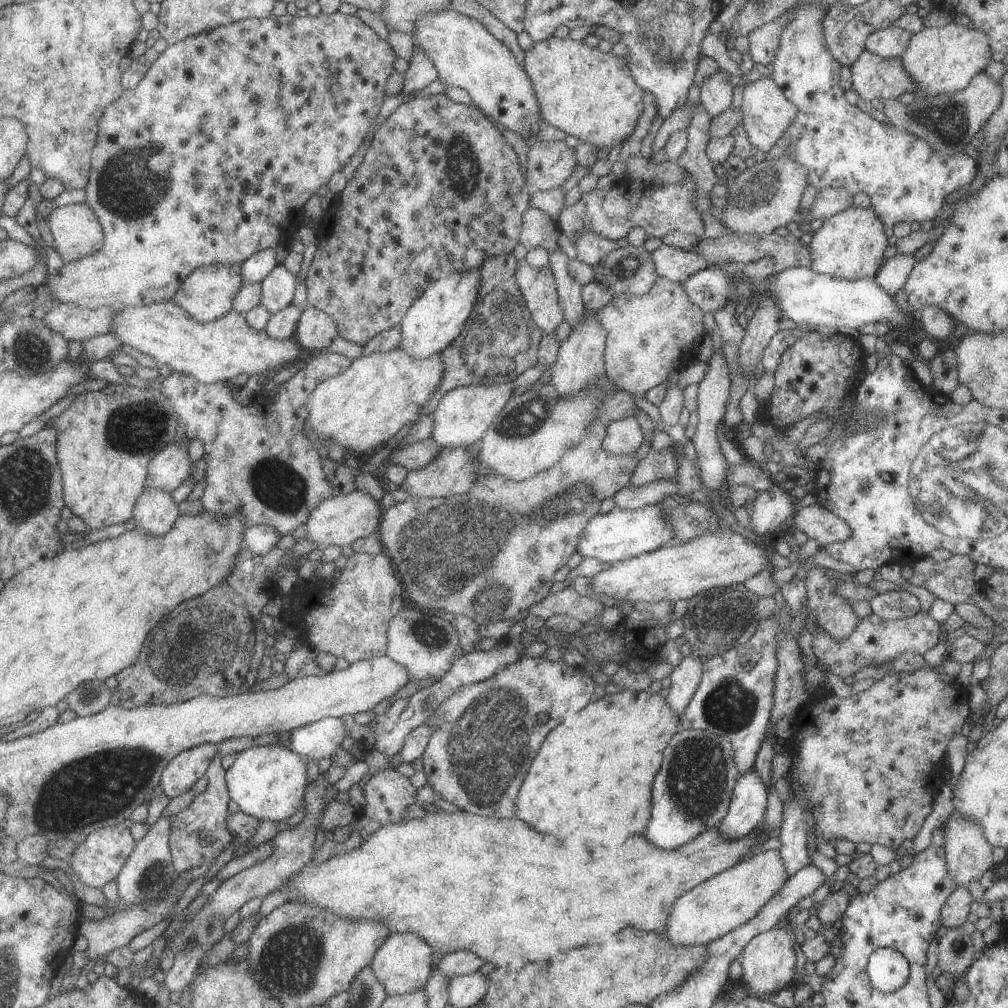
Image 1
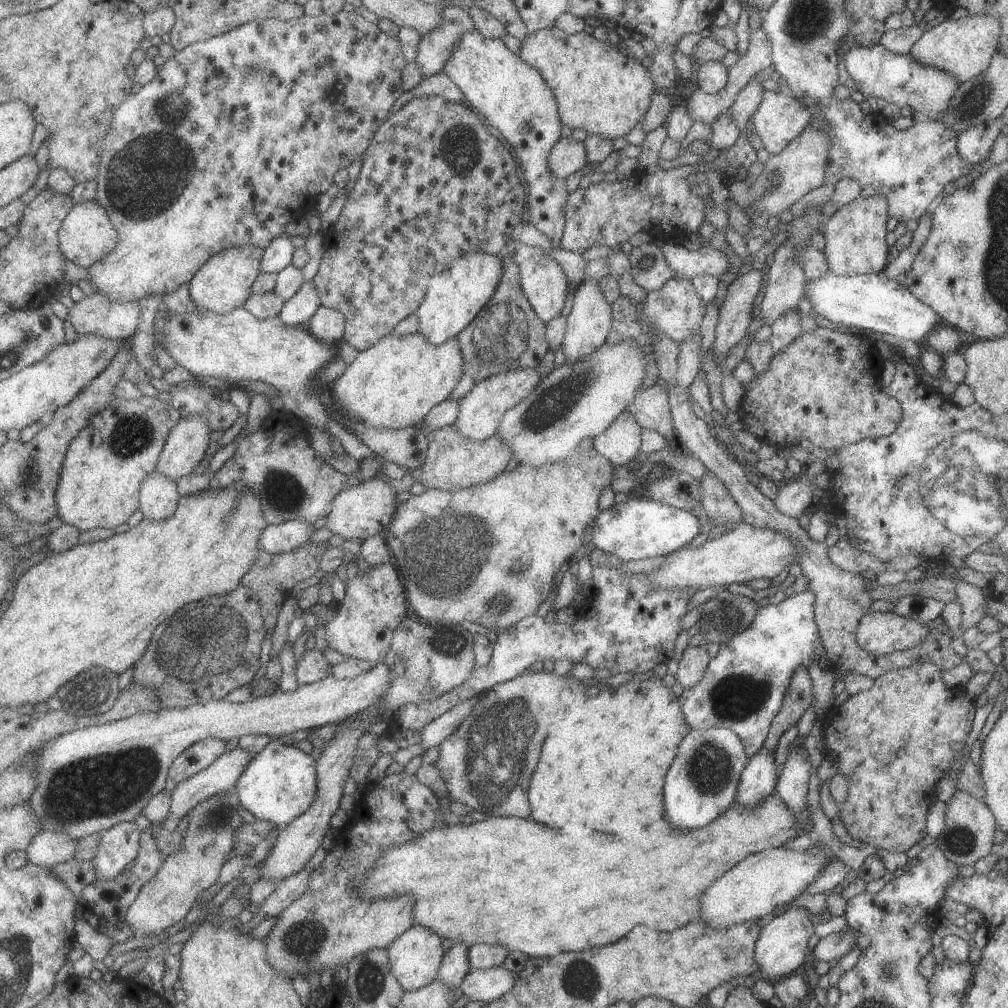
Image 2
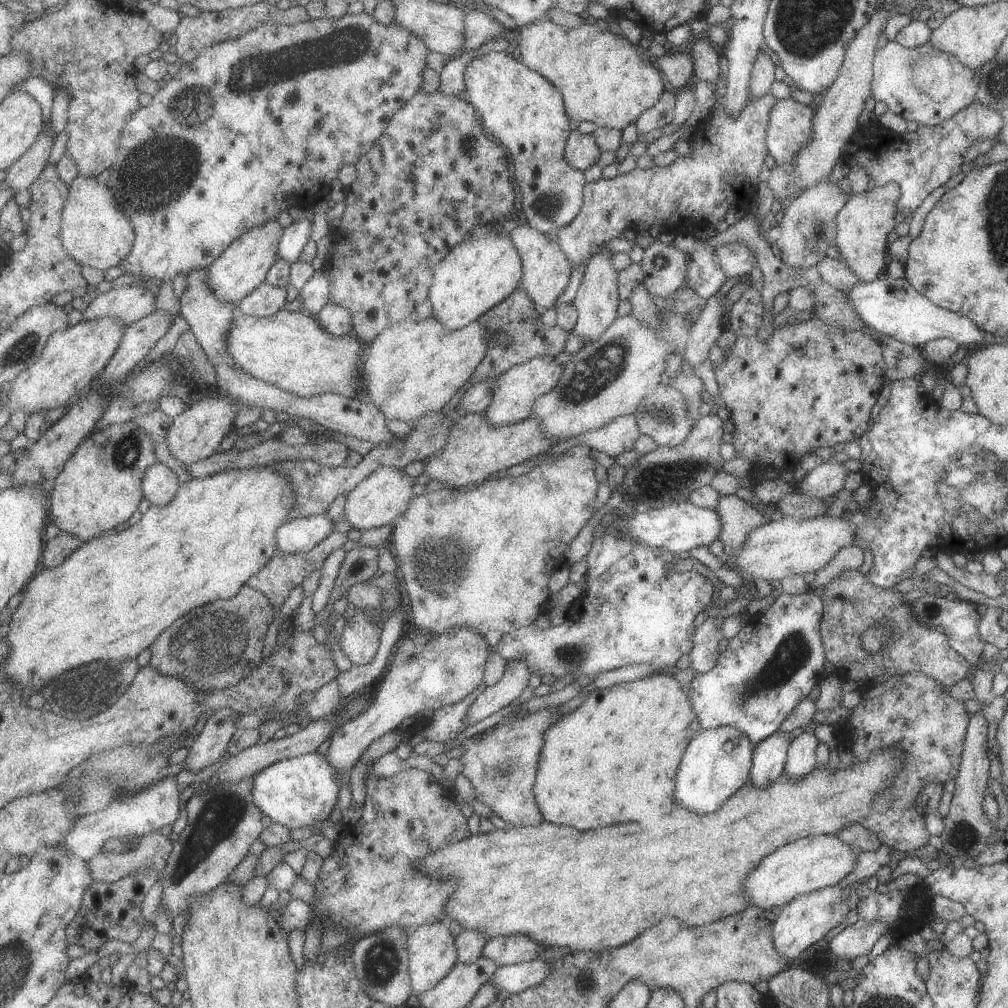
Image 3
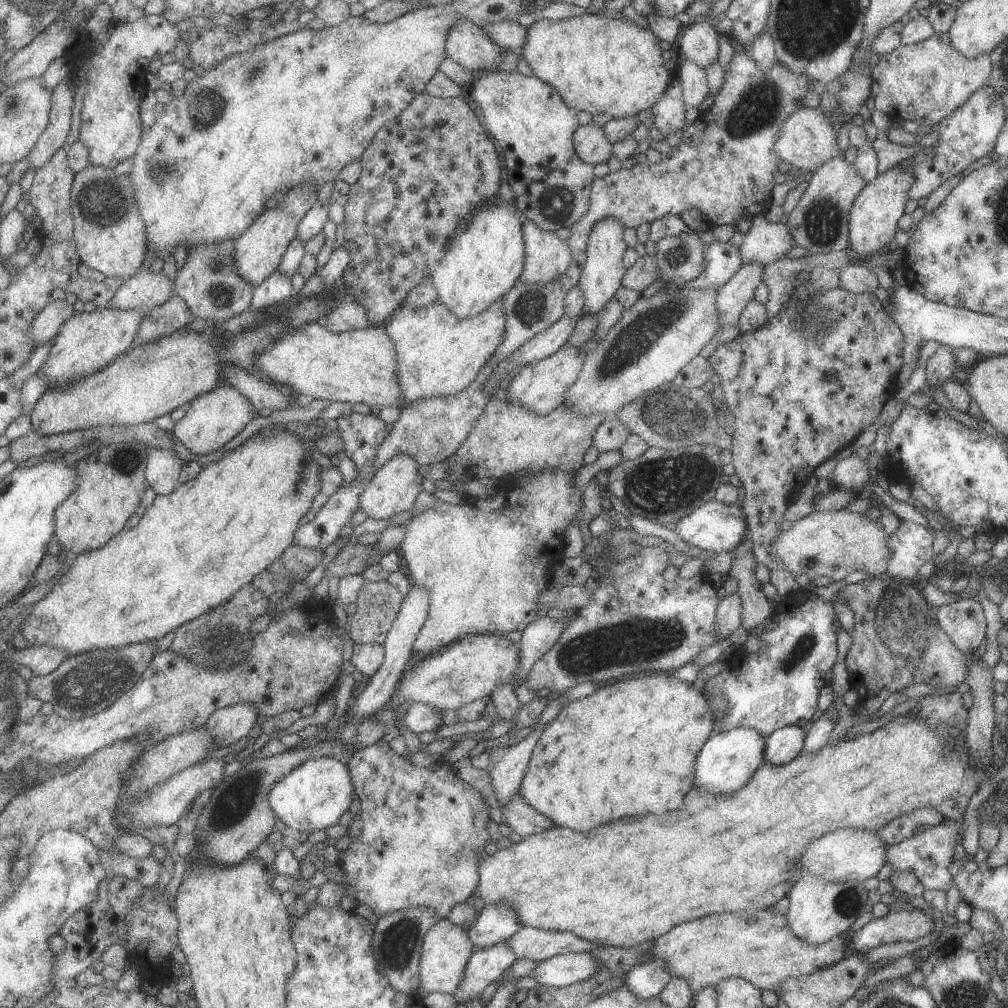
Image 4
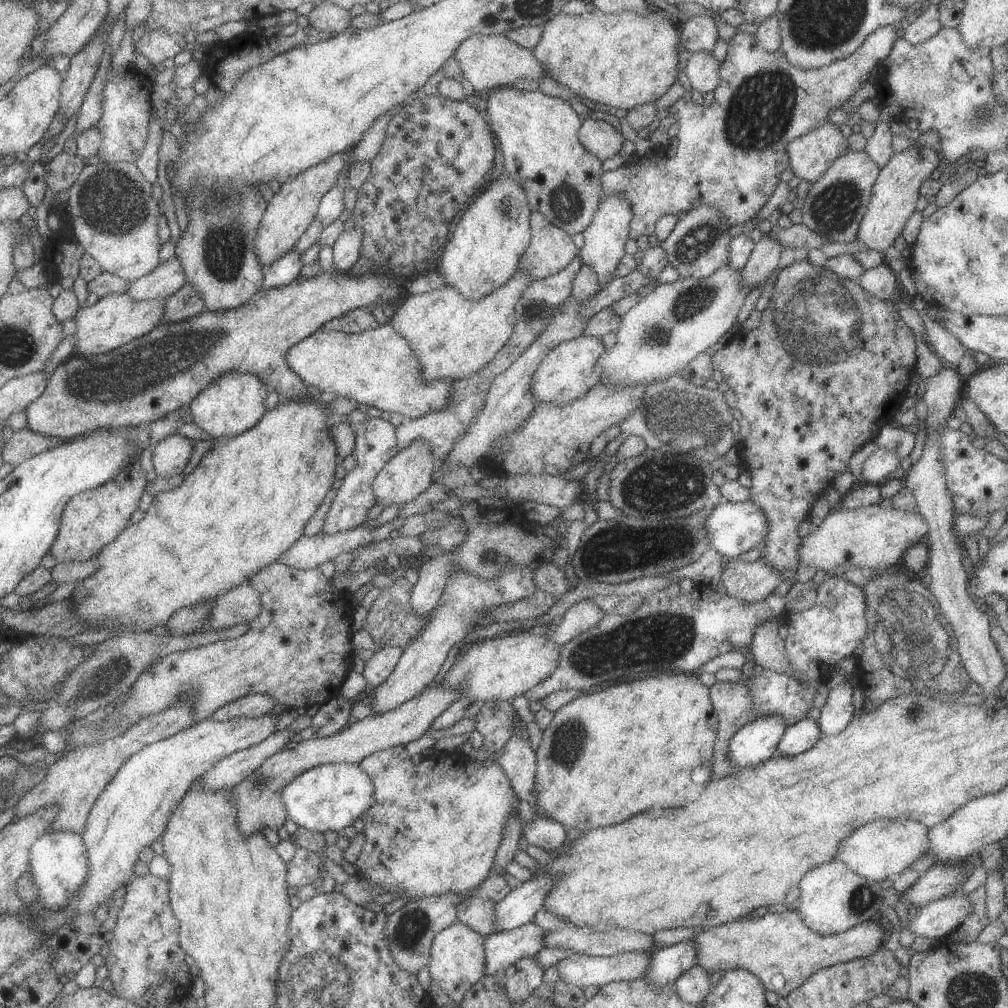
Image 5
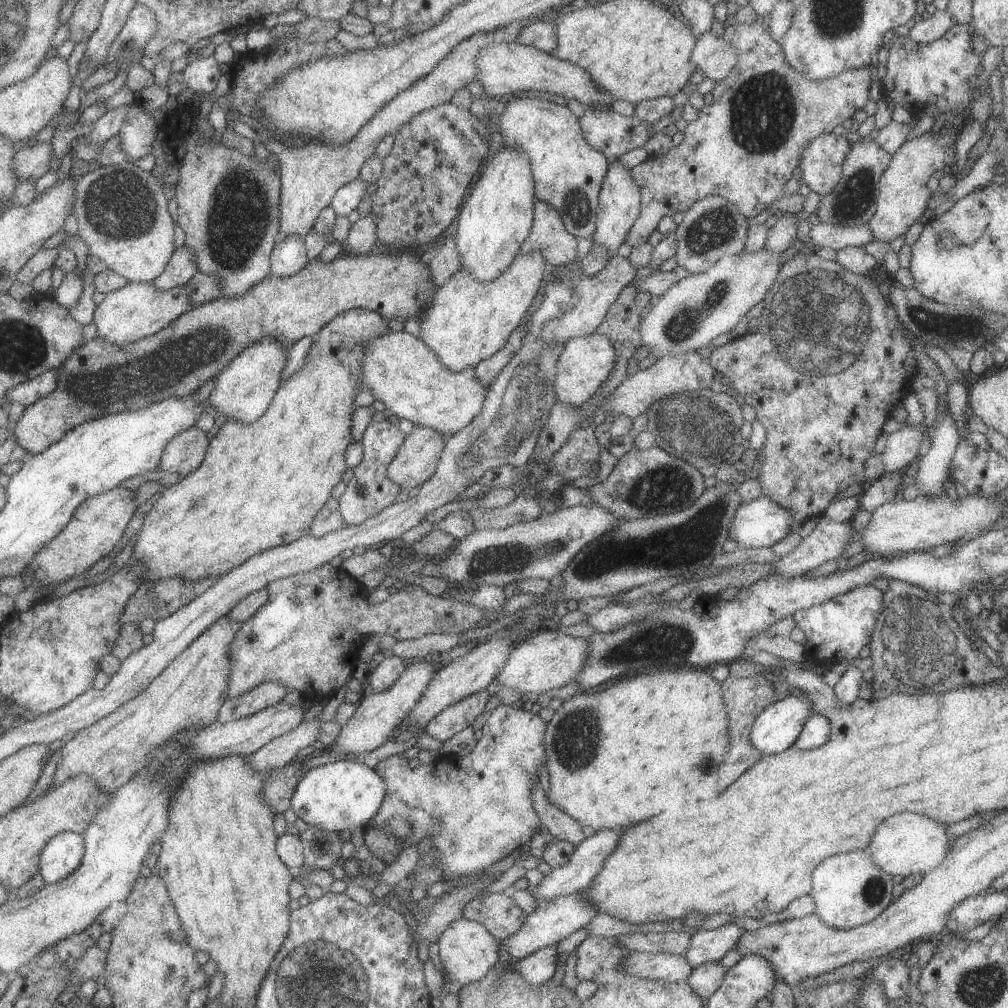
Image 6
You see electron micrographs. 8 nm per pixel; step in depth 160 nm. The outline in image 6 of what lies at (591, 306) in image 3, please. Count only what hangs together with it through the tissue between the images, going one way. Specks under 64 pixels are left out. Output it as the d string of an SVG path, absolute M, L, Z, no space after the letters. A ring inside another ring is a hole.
M614 161L609 164L609 170L600 190L599 208L596 232L592 234L591 240L593 243L604 246L608 250L609 258L612 258L618 254L620 246L626 242L628 232L632 229L641 210L640 186L634 182L634 178L630 176L630 169L626 168L622 162Z

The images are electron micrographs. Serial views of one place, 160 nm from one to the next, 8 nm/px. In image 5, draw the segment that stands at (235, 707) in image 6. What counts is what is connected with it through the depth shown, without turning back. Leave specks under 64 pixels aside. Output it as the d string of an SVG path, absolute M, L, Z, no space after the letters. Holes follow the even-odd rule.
M256 693L229 702L222 708L215 710L210 717L215 721L225 721L238 717L256 718L270 713L276 704L277 702L272 696Z

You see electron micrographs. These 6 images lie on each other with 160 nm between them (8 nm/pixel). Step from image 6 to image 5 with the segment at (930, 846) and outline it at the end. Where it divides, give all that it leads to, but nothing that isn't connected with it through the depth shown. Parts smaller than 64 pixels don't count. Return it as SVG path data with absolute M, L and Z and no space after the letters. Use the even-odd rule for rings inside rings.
M878 820L858 828L848 836L848 840L839 844L835 859L844 861L857 875L877 880L894 878L924 854L929 852L929 826L917 820Z

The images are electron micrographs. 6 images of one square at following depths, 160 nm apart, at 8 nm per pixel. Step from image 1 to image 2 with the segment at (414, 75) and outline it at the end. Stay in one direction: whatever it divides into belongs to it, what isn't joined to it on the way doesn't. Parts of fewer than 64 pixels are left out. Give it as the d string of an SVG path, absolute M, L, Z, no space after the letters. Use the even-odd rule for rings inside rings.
M445 6L441 10L442 24L420 38L416 66L420 66L422 76L428 78L444 69L444 64L450 60L452 50L456 50L462 34L466 30L474 30L474 20L461 6Z

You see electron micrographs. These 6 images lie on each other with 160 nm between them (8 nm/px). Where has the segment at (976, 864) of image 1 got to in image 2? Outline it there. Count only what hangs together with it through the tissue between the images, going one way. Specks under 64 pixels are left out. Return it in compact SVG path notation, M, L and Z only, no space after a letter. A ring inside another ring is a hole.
M958 789L945 804L947 805L945 826L937 839L937 844L943 849L946 858L956 866L974 866L976 862L991 853L997 830L994 814L982 799L976 799L968 792Z

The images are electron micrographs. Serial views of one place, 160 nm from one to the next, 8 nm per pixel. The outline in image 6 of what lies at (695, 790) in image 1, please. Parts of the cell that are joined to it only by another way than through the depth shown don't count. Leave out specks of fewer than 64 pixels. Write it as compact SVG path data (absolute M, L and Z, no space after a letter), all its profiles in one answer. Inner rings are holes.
M807 695L791 696L762 712L750 730L750 744L762 755L779 754L792 747L806 720L815 714Z

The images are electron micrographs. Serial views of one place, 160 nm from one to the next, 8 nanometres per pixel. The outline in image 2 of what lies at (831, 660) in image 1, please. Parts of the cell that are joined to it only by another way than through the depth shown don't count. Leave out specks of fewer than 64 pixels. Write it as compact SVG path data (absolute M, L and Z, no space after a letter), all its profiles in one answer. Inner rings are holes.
M869 610L859 621L859 648L876 655L918 648L933 631L931 626L892 612Z

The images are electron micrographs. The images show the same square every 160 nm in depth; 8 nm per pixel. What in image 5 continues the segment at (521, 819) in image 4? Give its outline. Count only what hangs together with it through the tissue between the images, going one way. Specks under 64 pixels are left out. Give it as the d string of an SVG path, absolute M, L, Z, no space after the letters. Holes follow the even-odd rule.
M536 817L530 824L522 825L522 834L530 845L538 846L549 853L564 849L567 829L563 824L550 818Z

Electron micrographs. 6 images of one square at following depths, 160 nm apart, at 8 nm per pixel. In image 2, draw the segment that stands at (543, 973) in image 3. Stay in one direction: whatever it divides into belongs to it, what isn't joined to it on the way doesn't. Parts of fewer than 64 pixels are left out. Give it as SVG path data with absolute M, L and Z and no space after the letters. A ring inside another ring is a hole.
M502 966L486 970L473 969L464 976L460 990L472 1002L488 1003L510 992L510 988L518 980L516 976L518 973Z

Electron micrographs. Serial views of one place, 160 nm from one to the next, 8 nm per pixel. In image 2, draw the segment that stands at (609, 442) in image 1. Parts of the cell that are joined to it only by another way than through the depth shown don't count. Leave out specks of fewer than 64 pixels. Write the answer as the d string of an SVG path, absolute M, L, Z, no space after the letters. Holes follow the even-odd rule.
M626 410L600 435L593 437L594 449L615 466L628 466L641 449L642 429Z

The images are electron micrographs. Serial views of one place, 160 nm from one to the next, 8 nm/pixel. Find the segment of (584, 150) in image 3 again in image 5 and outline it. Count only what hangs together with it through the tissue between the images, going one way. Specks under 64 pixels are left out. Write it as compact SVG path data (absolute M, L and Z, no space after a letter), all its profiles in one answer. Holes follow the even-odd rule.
M586 117L578 131L579 141L601 161L612 158L624 144L622 131L604 120Z

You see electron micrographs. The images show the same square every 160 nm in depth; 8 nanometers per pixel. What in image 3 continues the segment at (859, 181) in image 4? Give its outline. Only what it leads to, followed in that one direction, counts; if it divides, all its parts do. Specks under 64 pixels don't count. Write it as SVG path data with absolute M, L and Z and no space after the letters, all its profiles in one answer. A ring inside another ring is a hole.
M828 179L818 182L816 186L806 188L800 196L793 198L790 206L785 210L784 218L776 226L765 232L763 236L770 244L776 244L781 251L781 258L785 264L796 269L810 268L820 260L824 260L826 250L836 243L837 215L851 195Z

